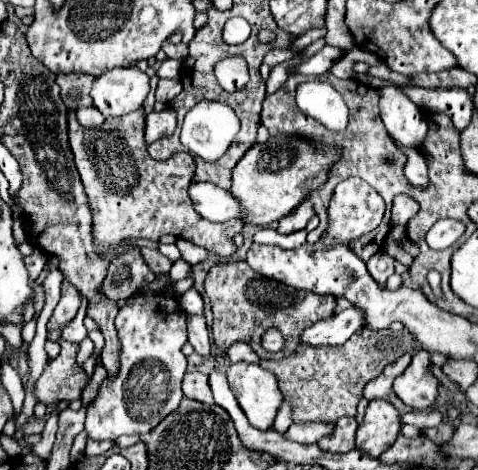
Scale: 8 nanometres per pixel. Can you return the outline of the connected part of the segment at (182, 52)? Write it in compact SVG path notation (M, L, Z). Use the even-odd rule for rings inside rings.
M164 42L162 44L162 50L166 52L168 58L174 58L178 62L184 62L188 58L188 46L184 46L182 42L180 44L172 44L172 42Z

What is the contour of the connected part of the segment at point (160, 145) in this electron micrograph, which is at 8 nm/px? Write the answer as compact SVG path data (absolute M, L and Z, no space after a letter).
M176 128L176 132L174 132L172 136L168 136L168 138L164 138L164 140L158 140L158 142L152 142L152 144L148 146L150 156L156 158L156 160L166 160L166 158L172 156L172 152L182 150L182 148L180 148L180 138L178 138L178 134L180 134L180 128Z

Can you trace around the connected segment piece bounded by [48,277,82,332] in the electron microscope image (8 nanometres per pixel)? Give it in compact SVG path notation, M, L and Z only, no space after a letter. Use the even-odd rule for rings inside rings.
M65 277L61 285L61 294L62 298L60 298L60 302L58 302L58 306L56 306L56 310L54 310L52 318L50 318L50 322L48 322L48 330L50 330L50 332L52 332L52 330L62 332L62 328L68 326L68 324L74 320L74 316L76 316L80 304L82 304L80 294L78 294L74 286L67 283Z

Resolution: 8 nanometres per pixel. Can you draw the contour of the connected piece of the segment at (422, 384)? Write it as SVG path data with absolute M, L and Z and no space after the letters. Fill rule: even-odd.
M418 350L412 356L410 366L402 376L396 378L396 394L414 410L430 408L438 398L438 378L430 372L432 360L426 350Z

